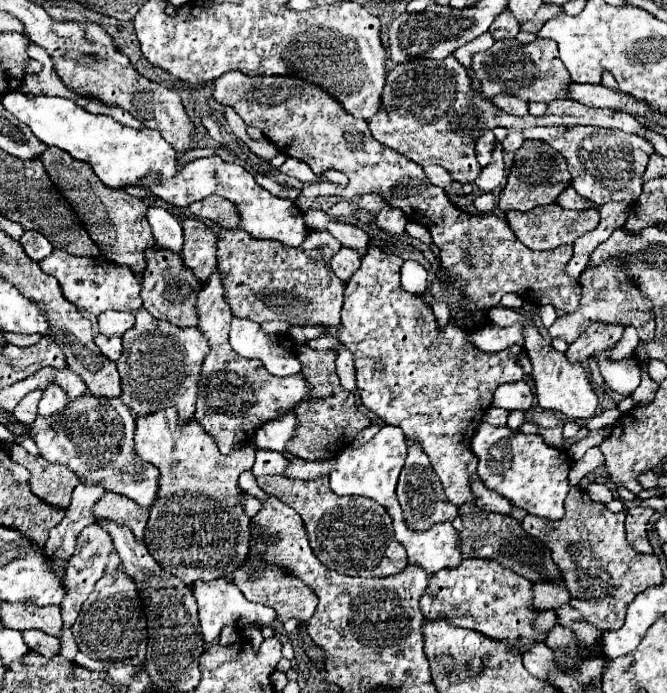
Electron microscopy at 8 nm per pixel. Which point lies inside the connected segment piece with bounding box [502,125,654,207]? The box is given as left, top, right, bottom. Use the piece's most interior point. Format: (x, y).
(607, 166)

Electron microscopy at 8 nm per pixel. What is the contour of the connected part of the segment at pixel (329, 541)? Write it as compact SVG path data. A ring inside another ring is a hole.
M264 475L258 477L258 485L264 493L278 497L302 517L310 547L326 567L340 571L342 575L388 577L408 563L406 549L394 535L392 519L380 503L368 497L336 495L328 487L328 477L304 481L284 475Z

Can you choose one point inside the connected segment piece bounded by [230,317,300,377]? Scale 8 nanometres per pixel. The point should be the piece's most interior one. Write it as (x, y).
(277, 353)

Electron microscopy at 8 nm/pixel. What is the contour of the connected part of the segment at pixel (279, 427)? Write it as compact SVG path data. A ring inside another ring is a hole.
M286 415L284 419L280 419L276 423L266 423L266 427L260 427L260 431L256 431L254 445L258 449L270 449L270 451L278 451L278 453L294 457L286 449L286 443L294 437L296 423L298 423L296 415Z

